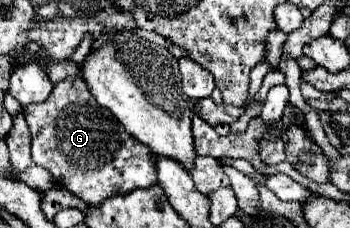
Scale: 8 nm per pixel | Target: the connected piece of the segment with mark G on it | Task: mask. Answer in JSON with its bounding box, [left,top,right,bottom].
[24,77,156,205]

